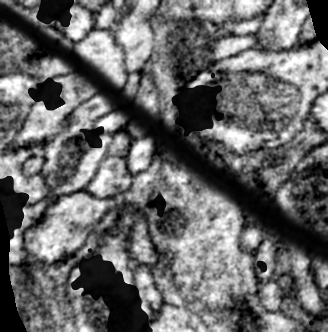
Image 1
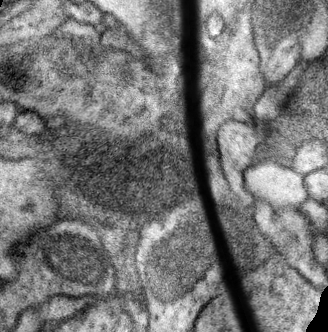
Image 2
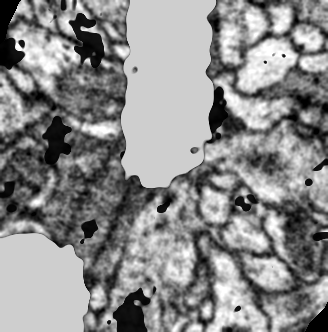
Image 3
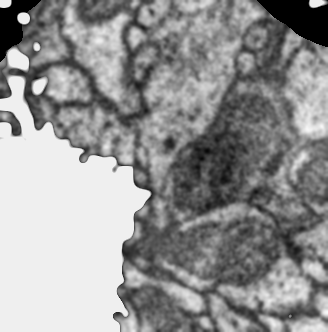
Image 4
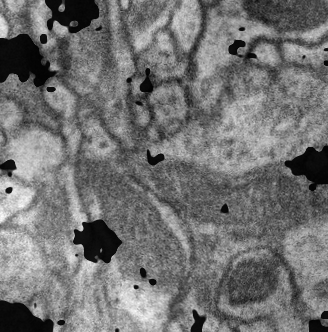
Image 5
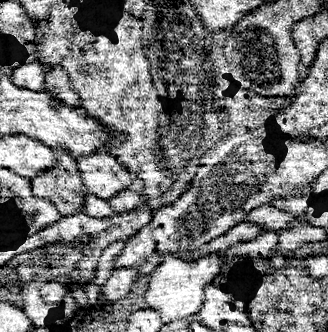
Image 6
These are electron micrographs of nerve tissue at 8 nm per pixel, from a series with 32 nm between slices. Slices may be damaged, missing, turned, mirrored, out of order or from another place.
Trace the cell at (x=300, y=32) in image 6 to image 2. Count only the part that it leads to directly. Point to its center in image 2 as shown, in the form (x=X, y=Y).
(x=62, y=307)

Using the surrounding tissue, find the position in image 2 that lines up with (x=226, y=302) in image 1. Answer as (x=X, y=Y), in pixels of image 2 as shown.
(x=33, y=70)

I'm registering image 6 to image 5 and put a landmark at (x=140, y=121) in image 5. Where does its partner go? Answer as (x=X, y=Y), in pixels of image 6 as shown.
(x=128, y=200)

